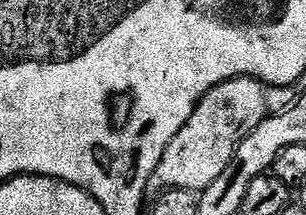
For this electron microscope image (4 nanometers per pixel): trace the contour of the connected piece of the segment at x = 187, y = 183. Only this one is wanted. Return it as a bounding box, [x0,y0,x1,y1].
[148,79,267,197]

